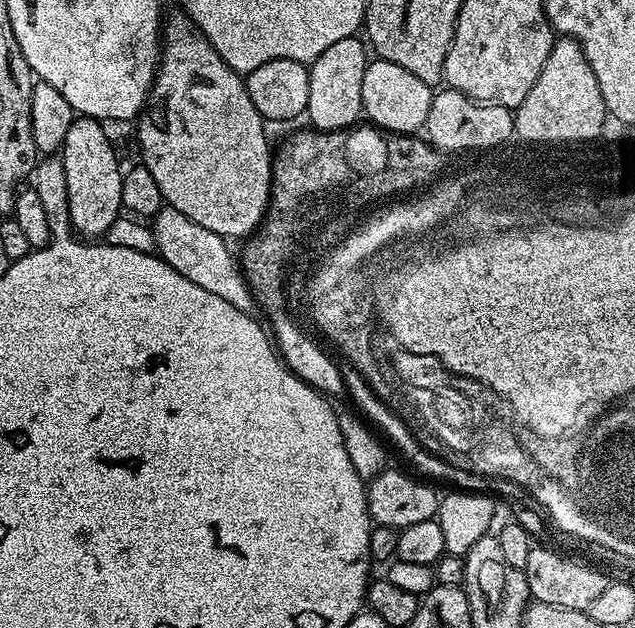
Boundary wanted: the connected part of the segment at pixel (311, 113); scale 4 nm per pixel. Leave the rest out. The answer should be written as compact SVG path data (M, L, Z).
M343 37L343 41L335 41L335 45L323 49L323 53L308 64L310 84L306 112L316 130L341 133L352 128L358 122L357 118L362 118L363 73L371 59L366 44L359 40L357 37Z

